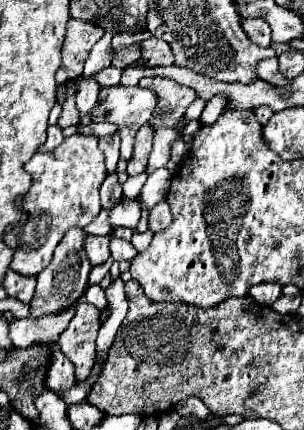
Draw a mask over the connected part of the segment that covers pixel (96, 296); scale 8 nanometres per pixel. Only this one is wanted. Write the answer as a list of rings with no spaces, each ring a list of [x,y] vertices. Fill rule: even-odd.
[[[95,284],[95,286],[89,286],[89,288],[87,288],[87,292],[85,292],[85,302],[89,302],[89,304],[97,306],[97,310],[99,310],[99,312],[103,312],[103,310],[105,310],[105,304],[107,304],[103,288],[101,288],[101,286],[97,286],[97,284]]]

